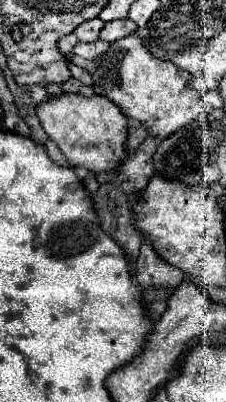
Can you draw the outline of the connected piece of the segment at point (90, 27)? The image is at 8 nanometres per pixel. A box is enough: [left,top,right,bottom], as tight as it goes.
[74,18,104,42]

